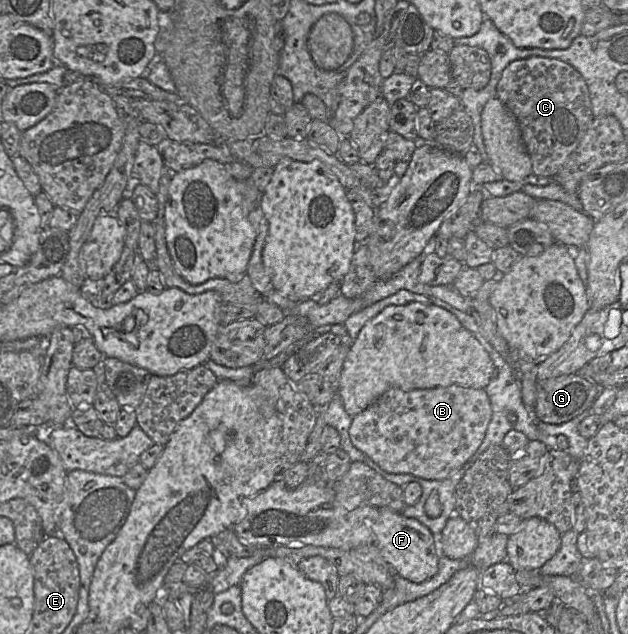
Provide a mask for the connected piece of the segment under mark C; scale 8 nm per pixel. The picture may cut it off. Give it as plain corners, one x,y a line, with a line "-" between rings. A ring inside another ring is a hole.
531,56
512,61
502,72
496,97
515,117
537,176
553,177
559,172
594,118
585,80
560,59

